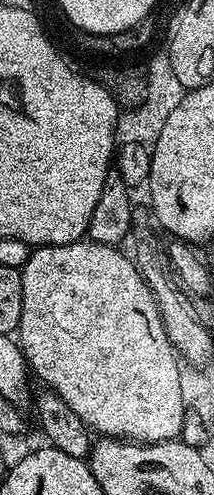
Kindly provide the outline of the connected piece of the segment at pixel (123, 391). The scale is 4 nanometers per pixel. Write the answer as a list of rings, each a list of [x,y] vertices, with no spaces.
[[[89,241],[65,243],[55,247],[34,247],[31,250],[27,263],[20,268],[23,285],[23,308],[20,314],[20,325],[16,332],[16,339],[25,355],[29,370],[43,379],[45,386],[57,393],[61,399],[84,421],[91,432],[102,437],[124,439],[135,443],[163,443],[169,439],[178,439],[181,436],[182,422],[188,416],[188,408],[182,403],[180,393],[180,379],[183,372],[178,369],[179,356],[166,336],[166,329],[162,324],[162,315],[158,312],[158,305],[154,300],[153,292],[142,279],[141,272],[135,266],[133,258],[126,255],[118,247],[109,247]]]

